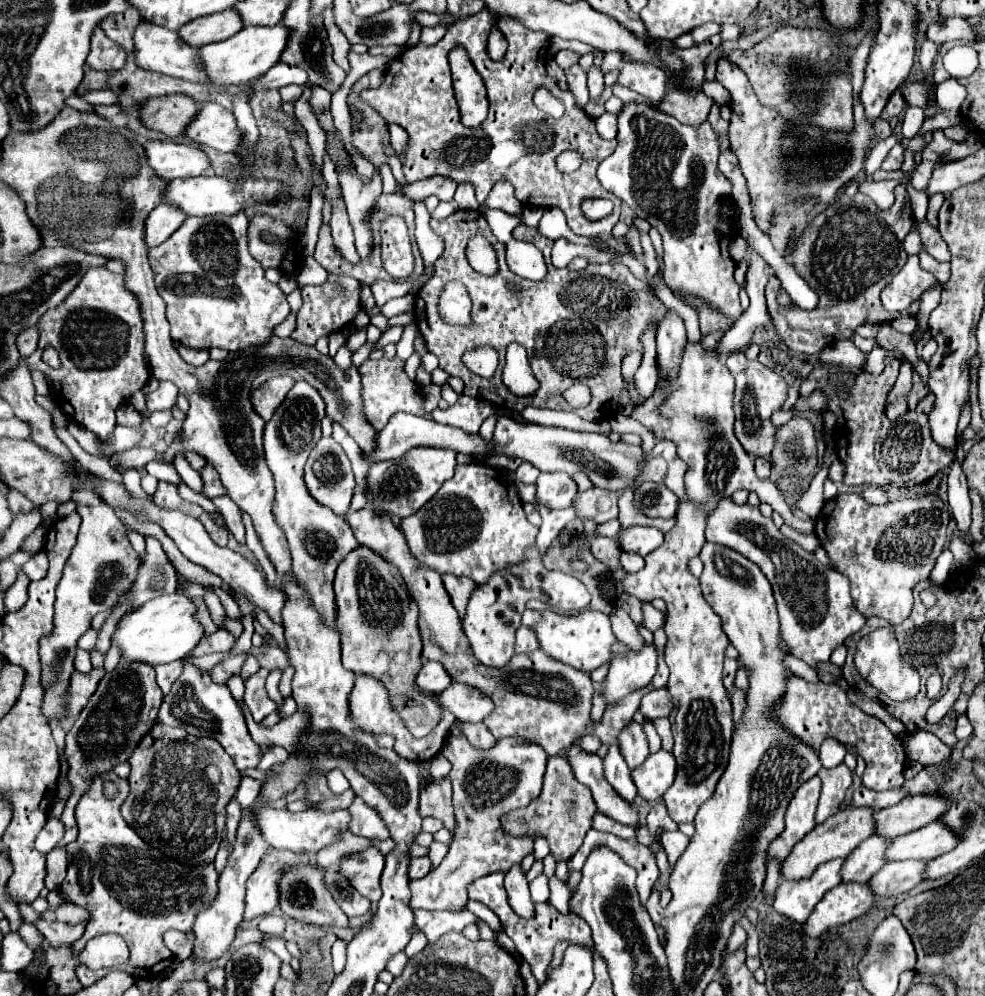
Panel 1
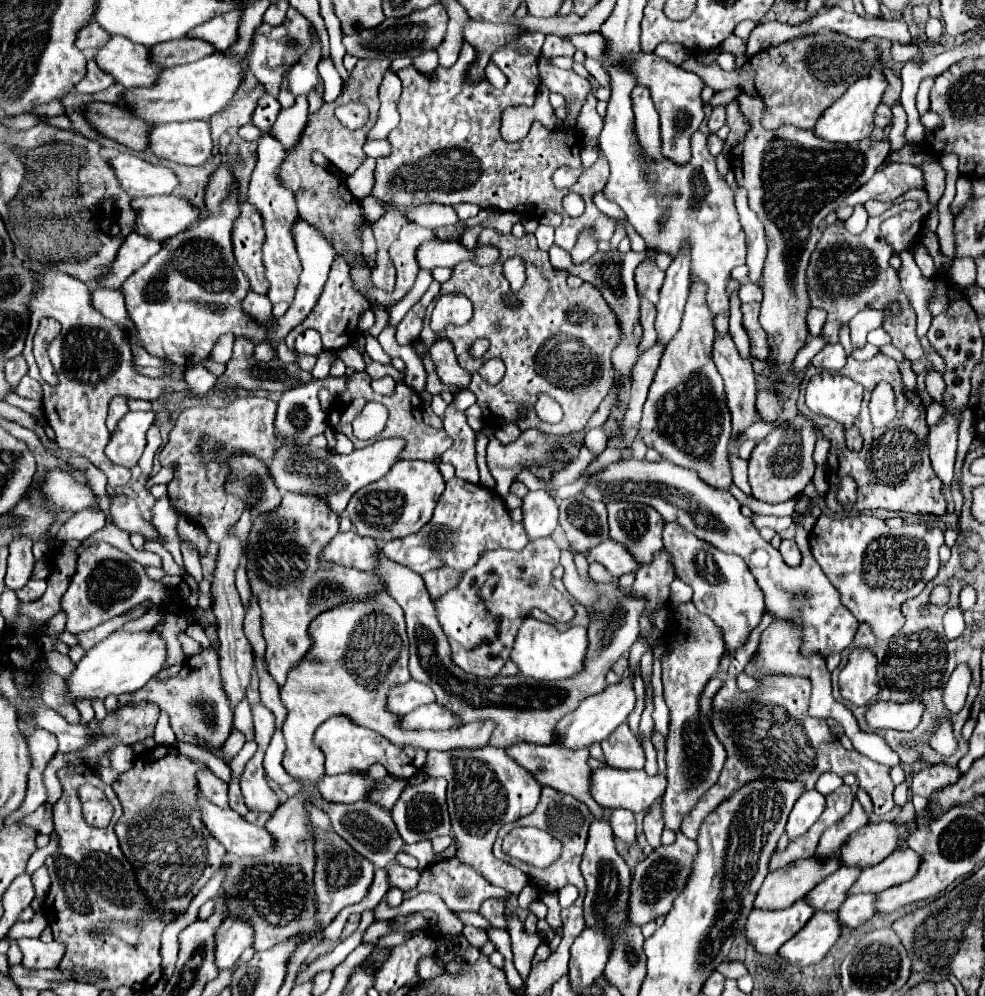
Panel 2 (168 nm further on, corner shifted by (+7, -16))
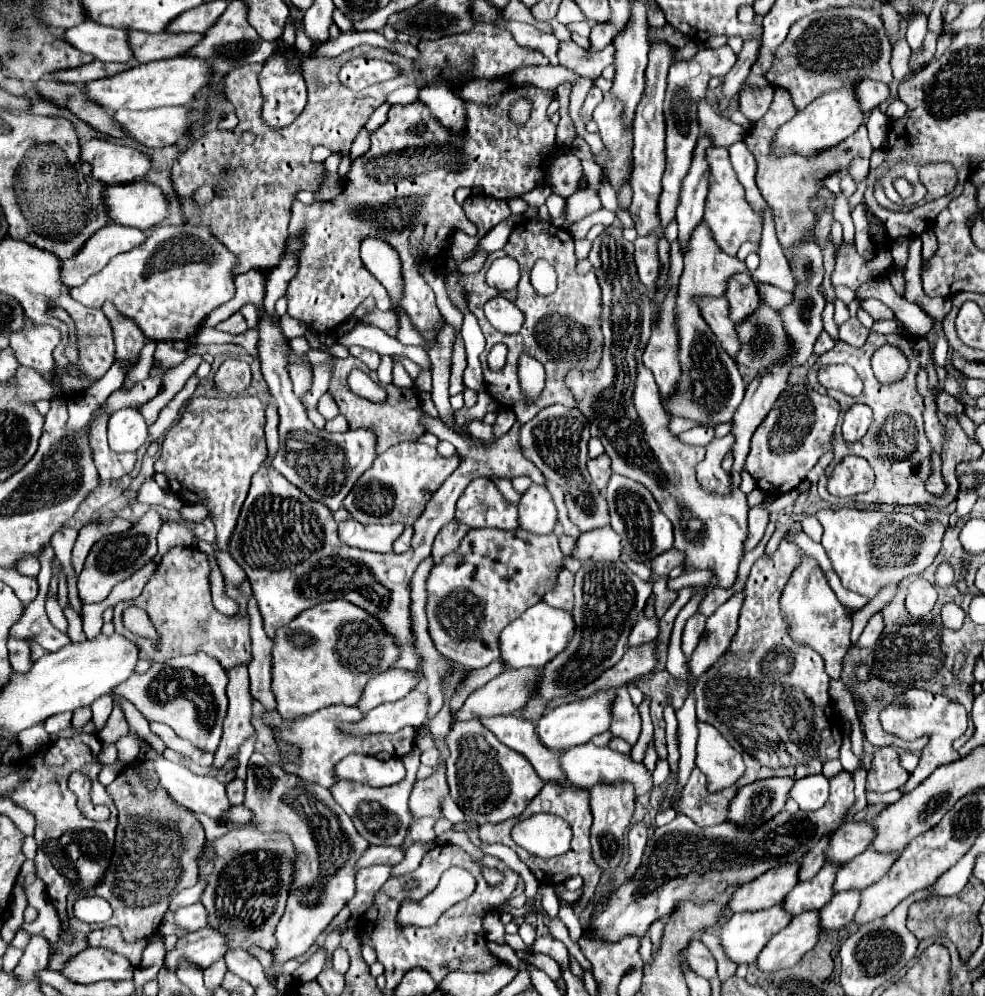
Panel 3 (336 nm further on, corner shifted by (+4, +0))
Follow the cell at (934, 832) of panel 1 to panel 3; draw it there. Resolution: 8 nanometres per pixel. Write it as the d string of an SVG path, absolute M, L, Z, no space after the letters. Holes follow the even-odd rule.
M868 848L866 852L858 854L854 860L846 862L838 868L836 880L834 880L834 892L846 892L846 890L864 890L866 886L880 880L886 870L896 862L900 854L880 854L874 848Z

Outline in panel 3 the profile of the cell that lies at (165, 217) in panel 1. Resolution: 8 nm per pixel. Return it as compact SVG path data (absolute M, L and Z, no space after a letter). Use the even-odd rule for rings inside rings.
M108 224L100 228L72 258L62 262L62 284L66 284L68 288L84 284L88 276L100 272L114 256L128 252L144 240L146 234L136 228L126 228L118 224Z

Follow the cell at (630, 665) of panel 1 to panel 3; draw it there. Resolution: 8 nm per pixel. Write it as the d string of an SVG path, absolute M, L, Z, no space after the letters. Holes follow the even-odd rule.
M614 690L596 692L594 696L588 696L586 700L564 704L564 706L558 706L554 710L548 710L542 716L542 720L538 720L538 726L536 726L538 738L542 738L542 744L546 748L552 748L552 750L566 750L566 748L574 748L574 746L590 742L594 736L608 730L610 720L612 720L610 706L614 702L614 696L616 696Z

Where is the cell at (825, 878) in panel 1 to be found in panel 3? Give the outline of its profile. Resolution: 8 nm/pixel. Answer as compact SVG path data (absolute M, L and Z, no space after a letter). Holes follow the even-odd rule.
M782 904L760 910L760 912L740 912L734 914L720 928L720 946L728 960L740 964L752 964L756 954L768 944L768 940L780 932L792 916L782 908Z

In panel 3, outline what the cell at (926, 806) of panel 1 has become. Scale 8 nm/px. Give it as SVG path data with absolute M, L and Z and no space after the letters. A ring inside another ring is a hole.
M848 820L838 830L830 834L826 862L830 864L846 864L854 856L862 854L874 840L874 828L868 822L852 822Z

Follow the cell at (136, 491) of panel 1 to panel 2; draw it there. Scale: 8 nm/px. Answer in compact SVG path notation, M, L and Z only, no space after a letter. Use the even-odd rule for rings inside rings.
M45 272L39 278L39 284L41 284L41 292L29 304L31 326L29 326L29 336L25 340L23 356L29 364L29 376L42 385L43 412L47 416L47 422L53 426L57 434L57 444L61 448L73 450L89 458L95 466L99 466L105 472L109 486L125 486L131 478L131 472L107 460L107 454L105 454L107 440L111 438L111 432L105 426L109 402L115 396L141 398L141 400L155 402L163 396L163 388L169 388L175 392L187 392L187 384L184 380L174 381L141 376L135 370L137 366L131 356L127 330L115 324L113 320L107 320L101 312L95 312L91 304L91 290L85 282L73 276L67 276L63 272ZM45 316L51 316L57 322L61 322L61 334L49 346L49 358L59 376L57 386L49 386L41 380L33 354L35 330L39 326L39 320Z

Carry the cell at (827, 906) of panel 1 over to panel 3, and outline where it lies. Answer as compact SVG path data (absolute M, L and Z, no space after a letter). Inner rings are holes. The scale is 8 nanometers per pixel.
M816 910L794 916L792 922L762 948L756 966L762 972L778 972L798 964L798 960L818 942L818 920L820 914Z

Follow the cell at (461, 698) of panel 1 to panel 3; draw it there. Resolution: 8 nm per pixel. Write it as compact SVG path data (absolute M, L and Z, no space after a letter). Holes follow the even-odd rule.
M412 690L408 696L396 702L386 702L368 714L358 724L342 724L342 732L354 736L390 734L404 726L422 726L428 718L428 696L420 690Z

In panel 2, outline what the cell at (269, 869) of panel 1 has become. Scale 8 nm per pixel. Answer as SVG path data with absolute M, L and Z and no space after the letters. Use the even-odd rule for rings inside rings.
M227 916L225 922L215 932L215 960L221 970L235 966L241 952L247 946L253 946L253 928L247 920L239 920L237 916Z

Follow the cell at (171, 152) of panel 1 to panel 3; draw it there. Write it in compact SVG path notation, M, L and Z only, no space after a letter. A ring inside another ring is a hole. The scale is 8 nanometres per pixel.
M108 140L80 142L80 158L92 166L92 176L108 186L136 182L152 168L150 158L140 150Z

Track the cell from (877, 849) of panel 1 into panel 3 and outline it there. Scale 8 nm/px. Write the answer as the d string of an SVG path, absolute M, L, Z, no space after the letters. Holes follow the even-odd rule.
M824 864L822 870L808 882L798 882L796 888L790 890L790 894L784 900L784 906L792 916L798 916L808 910L820 910L828 900L832 900L834 890L834 876L840 866Z

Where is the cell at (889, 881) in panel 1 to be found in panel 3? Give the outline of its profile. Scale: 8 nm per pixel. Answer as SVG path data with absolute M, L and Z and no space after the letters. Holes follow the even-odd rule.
M838 892L820 910L820 932L840 930L852 922L854 912L860 906L860 892Z

